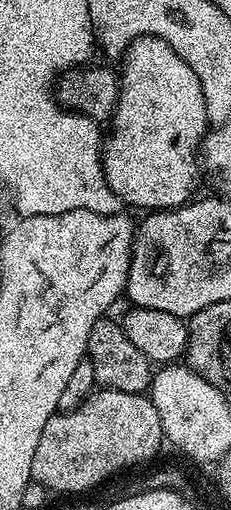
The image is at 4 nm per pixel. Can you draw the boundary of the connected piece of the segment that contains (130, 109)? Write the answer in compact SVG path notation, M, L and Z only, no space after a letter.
M140 36L138 40L134 40L126 52L123 53L121 63L123 63L123 73L120 71L117 76L119 80L119 97L117 98L113 111L110 113L110 116L112 115L111 133L108 136L106 133L105 139L101 144L101 159L105 178L109 182L113 194L117 194L124 205L132 204L135 208L147 208L143 210L181 208L196 195L195 183L199 180L199 168L201 172L201 164L197 157L201 152L203 138L209 131L205 94L201 90L201 82L197 78L197 74L193 74L193 70L188 64L175 53L173 46L169 46L161 38L157 38L156 36Z

